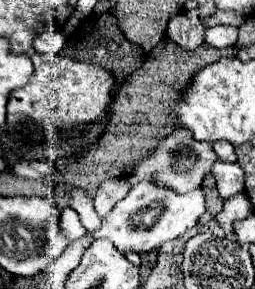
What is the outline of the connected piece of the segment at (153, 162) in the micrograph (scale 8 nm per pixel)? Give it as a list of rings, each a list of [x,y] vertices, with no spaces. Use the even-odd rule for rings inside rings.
[[[186,129],[172,131],[156,147],[156,151],[148,159],[142,159],[142,161],[138,161],[132,167],[132,171],[128,175],[128,183],[130,185],[136,185],[140,181],[154,181],[156,185],[168,187],[174,193],[188,193],[188,191],[194,191],[194,189],[200,187],[204,175],[210,171],[212,163],[216,161],[216,153],[212,151],[212,145],[210,143],[206,143],[206,141],[194,141],[194,139],[182,139],[178,133],[186,133]],[[180,145],[184,149],[178,149]]]

